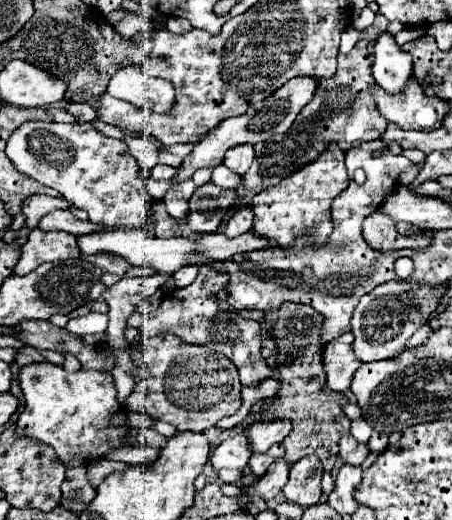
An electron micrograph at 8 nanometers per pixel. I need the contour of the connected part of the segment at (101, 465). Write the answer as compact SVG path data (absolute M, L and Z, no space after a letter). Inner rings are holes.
M97 459L93 461L89 467L87 467L87 475L91 479L91 483L95 487L99 487L99 483L109 477L111 473L115 471L125 471L129 465L127 463L121 463L121 461L111 461L111 459Z

